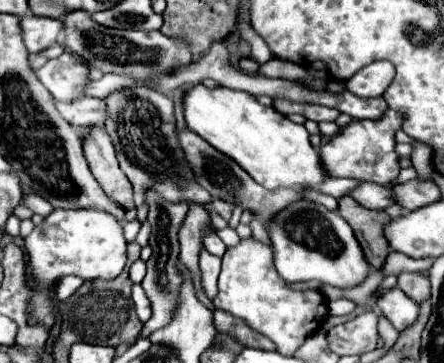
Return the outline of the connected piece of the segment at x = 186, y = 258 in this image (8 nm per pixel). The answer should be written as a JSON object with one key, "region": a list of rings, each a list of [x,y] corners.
{"region":[[[190,205],[188,213],[186,213],[186,219],[182,223],[182,229],[178,233],[178,241],[180,241],[180,257],[178,257],[178,261],[190,271],[190,279],[192,279],[192,283],[196,287],[198,299],[210,311],[214,311],[212,301],[202,291],[200,271],[198,271],[198,253],[202,249],[202,239],[204,239],[204,221],[210,221],[210,217],[202,209],[202,205]]]}

